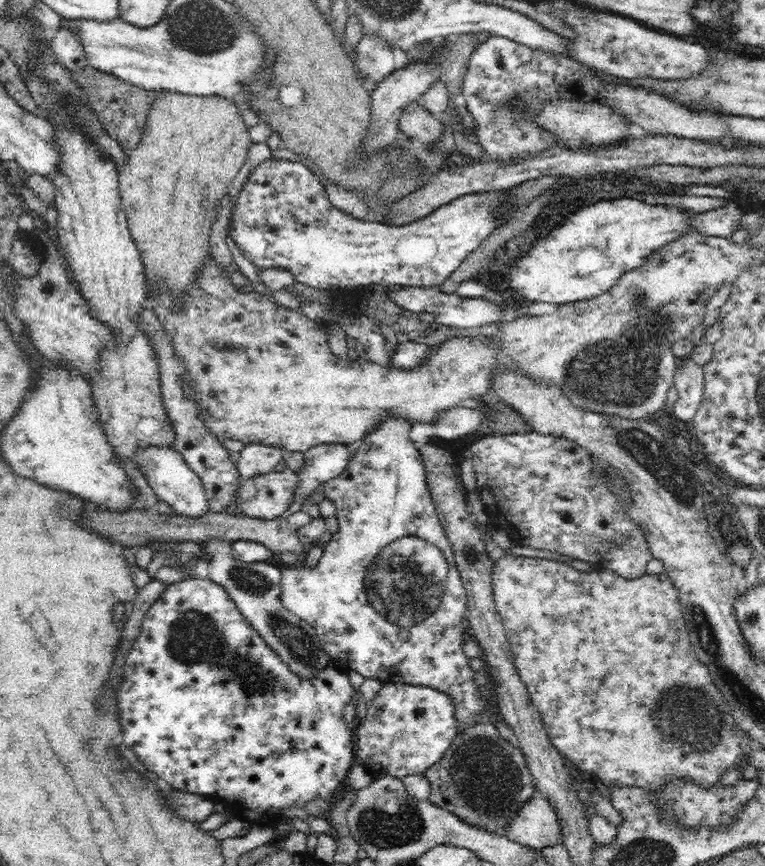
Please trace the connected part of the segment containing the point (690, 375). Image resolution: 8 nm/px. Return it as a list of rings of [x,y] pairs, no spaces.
[[[691,356],[684,357],[676,367],[673,381],[678,391],[678,398],[674,402],[673,412],[681,420],[694,418],[704,392],[703,368]]]

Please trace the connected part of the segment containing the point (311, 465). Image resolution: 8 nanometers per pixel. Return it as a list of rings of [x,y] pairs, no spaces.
[[[321,444],[303,452],[303,462],[296,470],[292,500],[282,513],[284,519],[300,512],[306,500],[329,480],[344,472],[352,447],[343,444]]]

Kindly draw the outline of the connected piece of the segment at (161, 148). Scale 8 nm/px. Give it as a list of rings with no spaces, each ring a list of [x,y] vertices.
[[[167,89],[156,92],[155,100],[147,108],[143,132],[128,154],[127,166],[118,174],[119,189],[123,194],[132,236],[143,255],[147,280],[163,273],[171,288],[184,288],[188,280],[192,280],[192,274],[200,268],[200,260],[209,254],[208,239],[215,222],[215,209],[232,186],[252,140],[236,100]]]

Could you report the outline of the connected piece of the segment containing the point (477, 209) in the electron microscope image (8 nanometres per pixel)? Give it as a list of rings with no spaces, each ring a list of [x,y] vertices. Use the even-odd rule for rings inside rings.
[[[270,157],[252,169],[238,196],[231,199],[232,216],[228,216],[227,232],[257,267],[288,269],[299,282],[330,290],[334,296],[350,296],[371,283],[428,288],[441,285],[500,226],[506,218],[504,214],[520,207],[514,187],[470,192],[450,201],[426,218],[401,227],[386,225],[376,218],[360,219],[330,203],[320,177],[309,166]]]

